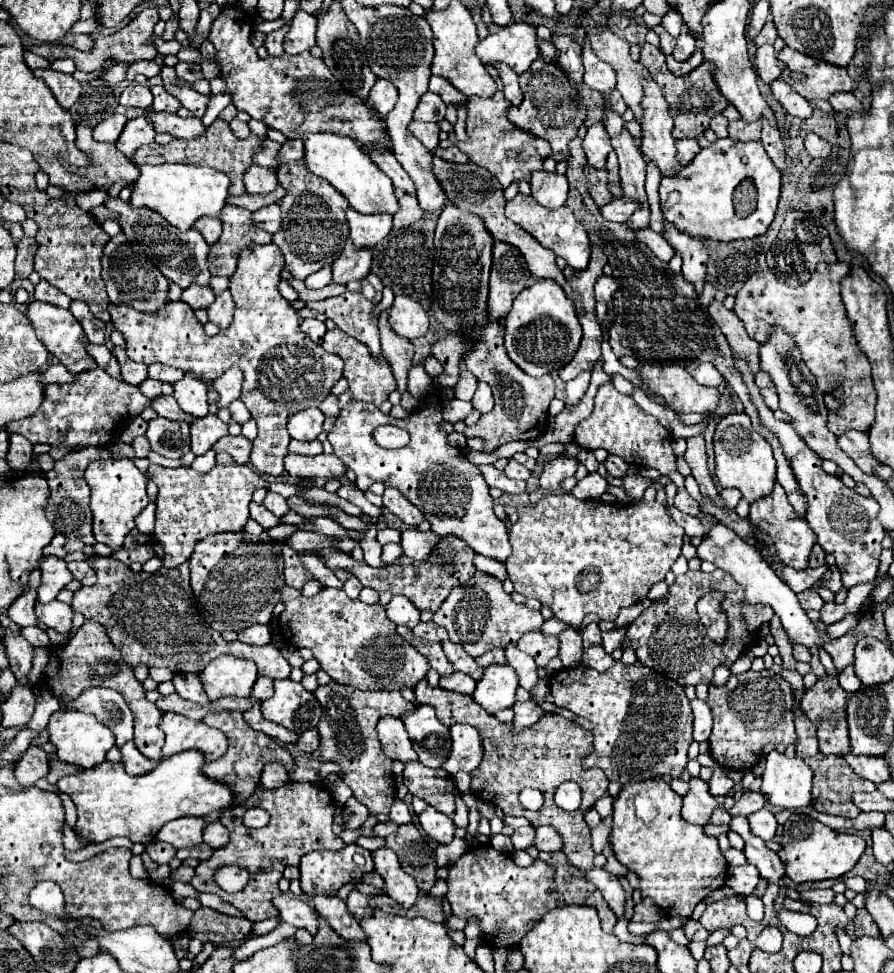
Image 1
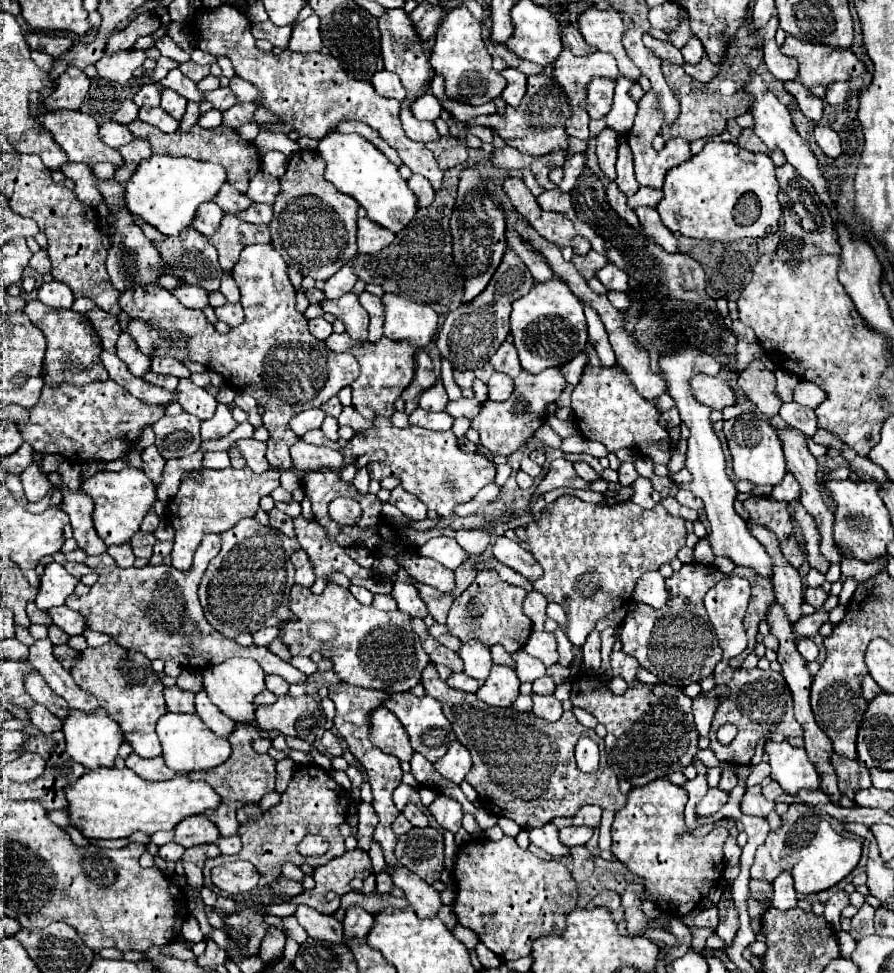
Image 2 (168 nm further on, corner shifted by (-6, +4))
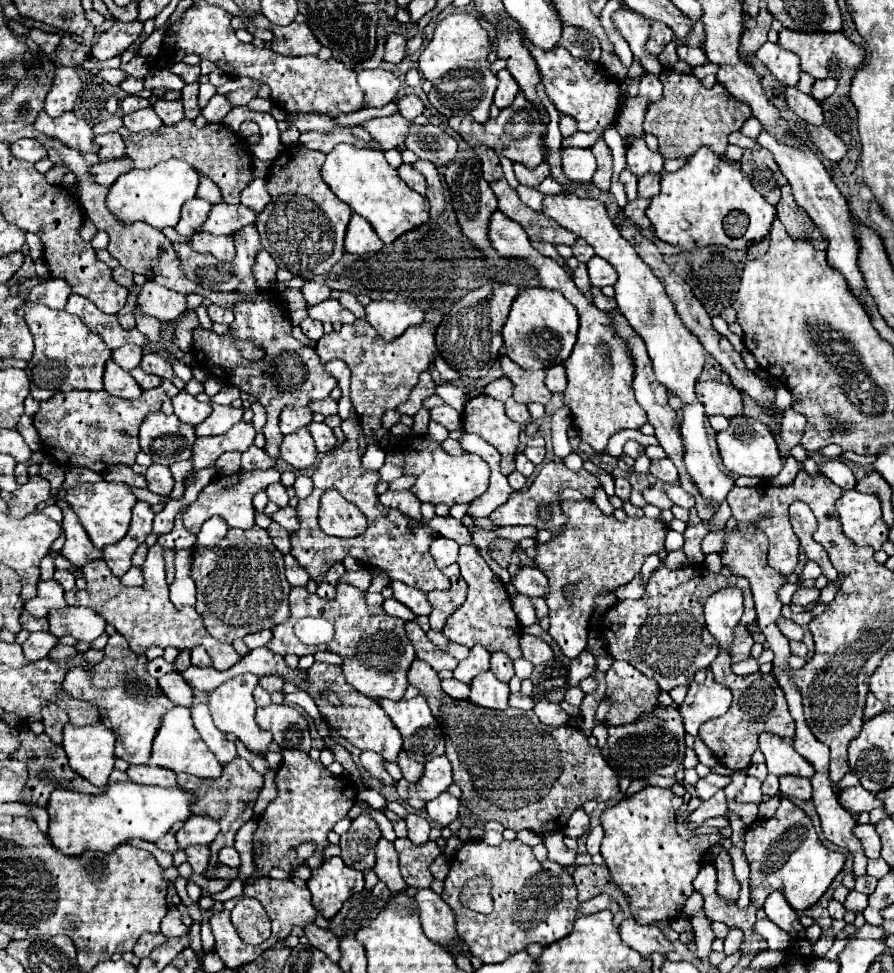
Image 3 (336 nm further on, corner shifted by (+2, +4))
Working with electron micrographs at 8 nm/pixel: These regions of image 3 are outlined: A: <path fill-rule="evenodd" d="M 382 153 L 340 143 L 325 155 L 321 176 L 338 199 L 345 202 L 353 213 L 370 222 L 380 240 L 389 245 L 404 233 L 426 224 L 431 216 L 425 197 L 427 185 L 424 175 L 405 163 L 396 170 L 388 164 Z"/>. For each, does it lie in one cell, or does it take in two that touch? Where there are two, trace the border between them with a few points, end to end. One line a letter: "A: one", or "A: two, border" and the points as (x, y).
A: two, border (397, 170), (399, 177), (424, 197)

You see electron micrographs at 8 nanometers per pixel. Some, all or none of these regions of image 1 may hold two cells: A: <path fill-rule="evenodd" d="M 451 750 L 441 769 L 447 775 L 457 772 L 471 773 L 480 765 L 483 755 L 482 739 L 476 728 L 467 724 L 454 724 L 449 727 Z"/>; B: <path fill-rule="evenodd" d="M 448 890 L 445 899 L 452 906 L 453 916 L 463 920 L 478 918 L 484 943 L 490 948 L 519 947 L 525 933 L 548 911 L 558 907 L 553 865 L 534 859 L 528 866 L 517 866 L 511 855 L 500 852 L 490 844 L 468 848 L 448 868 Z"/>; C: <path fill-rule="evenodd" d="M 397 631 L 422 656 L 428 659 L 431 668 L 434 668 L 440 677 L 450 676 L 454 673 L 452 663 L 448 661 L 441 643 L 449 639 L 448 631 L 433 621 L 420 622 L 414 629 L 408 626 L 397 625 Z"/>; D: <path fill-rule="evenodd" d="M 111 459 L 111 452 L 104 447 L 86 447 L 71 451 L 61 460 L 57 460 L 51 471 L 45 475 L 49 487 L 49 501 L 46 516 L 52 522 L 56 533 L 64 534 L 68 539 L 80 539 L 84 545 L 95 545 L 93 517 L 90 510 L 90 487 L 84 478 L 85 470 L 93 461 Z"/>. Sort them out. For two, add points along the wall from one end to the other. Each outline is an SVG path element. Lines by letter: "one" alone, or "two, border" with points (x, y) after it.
A: one
B: one
C: two, border (412, 629), (411, 631), (416, 636), (430, 642), (440, 643)
D: one

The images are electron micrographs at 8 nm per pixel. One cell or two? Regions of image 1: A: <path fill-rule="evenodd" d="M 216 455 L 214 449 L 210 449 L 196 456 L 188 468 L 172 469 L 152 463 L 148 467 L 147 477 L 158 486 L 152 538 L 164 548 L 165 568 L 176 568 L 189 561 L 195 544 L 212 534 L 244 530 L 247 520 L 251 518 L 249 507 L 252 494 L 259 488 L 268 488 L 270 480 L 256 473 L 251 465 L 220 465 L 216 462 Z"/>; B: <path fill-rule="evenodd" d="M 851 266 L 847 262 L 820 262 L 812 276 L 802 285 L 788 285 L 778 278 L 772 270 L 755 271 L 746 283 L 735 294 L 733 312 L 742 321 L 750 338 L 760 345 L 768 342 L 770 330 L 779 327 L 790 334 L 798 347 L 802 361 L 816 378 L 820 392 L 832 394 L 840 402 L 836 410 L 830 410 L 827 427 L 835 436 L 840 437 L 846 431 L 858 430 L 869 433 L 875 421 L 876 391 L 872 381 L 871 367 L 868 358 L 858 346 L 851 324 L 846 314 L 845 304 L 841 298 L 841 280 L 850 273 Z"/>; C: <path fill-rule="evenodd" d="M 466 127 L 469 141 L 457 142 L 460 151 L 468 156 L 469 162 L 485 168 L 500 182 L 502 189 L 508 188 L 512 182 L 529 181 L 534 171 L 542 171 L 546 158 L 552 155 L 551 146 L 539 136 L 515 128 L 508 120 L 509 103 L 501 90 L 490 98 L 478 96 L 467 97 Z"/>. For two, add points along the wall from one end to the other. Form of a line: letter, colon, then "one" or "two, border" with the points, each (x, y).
A: two, border (217, 464), (206, 472), (197, 471), (189, 467)
B: one
C: one

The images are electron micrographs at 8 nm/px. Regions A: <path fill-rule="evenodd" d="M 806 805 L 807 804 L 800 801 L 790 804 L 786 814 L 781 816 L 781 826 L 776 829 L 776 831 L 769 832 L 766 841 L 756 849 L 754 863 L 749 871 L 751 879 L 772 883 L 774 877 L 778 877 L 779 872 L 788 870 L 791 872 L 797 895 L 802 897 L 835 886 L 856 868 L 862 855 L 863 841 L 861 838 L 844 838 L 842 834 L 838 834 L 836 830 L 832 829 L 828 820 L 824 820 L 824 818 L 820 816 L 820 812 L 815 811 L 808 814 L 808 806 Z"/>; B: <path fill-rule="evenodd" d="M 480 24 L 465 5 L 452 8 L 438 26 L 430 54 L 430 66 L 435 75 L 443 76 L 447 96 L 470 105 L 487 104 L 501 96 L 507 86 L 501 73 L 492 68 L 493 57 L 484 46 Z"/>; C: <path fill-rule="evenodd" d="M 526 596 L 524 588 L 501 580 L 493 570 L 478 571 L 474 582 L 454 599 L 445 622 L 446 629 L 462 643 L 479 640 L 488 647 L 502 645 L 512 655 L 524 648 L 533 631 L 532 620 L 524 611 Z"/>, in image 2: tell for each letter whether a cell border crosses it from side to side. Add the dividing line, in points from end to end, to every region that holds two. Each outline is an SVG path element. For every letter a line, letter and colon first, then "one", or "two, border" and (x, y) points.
A: one
B: one
C: one

